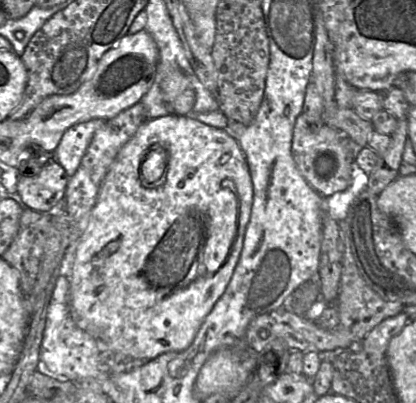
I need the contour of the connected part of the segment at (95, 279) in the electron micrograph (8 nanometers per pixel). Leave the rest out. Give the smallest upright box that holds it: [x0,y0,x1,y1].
[69,115,253,360]

